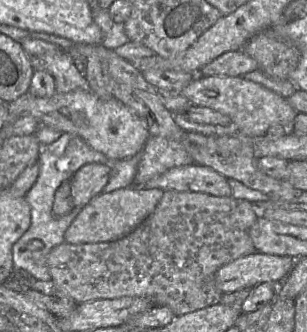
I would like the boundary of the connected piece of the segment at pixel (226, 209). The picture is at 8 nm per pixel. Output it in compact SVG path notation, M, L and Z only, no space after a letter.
M167 190L155 210L125 237L94 244L63 242L49 252L47 266L51 280L77 304L98 299L145 297L155 306L169 307L176 316L181 316L221 302L223 293L214 283L214 274L221 266L256 252L249 230L259 215L255 205L244 199Z

